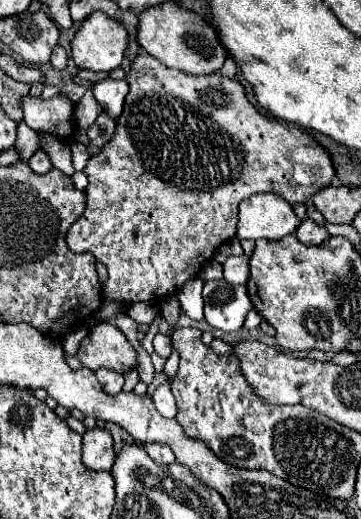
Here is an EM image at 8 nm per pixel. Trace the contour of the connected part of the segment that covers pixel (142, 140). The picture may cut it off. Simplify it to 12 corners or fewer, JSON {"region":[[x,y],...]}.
{"region":[[141,51],[67,245],[155,303],[255,193],[335,177],[243,87]]}

